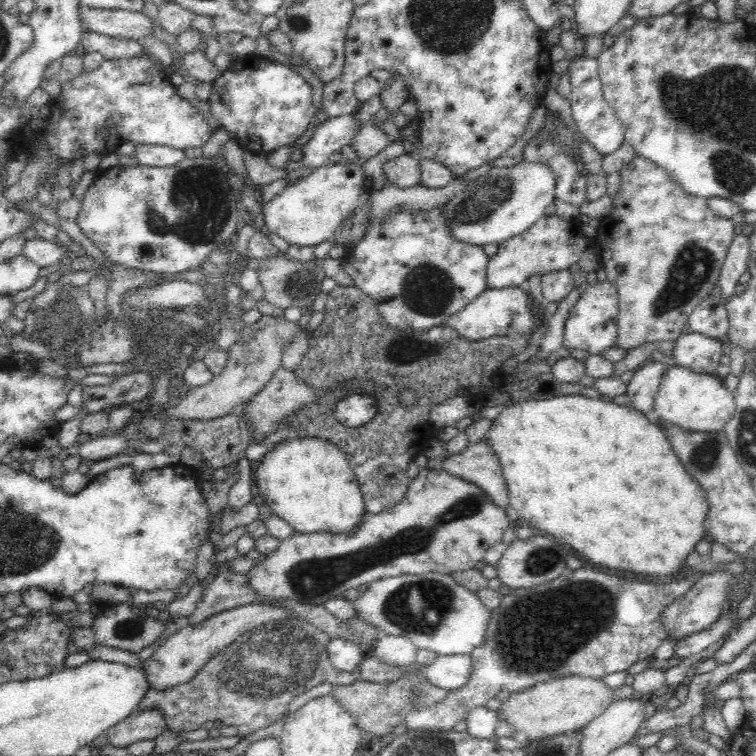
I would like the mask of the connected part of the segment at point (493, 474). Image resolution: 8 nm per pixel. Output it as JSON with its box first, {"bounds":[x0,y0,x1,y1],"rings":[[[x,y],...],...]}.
{"bounds":[442,439,509,508],"rings":[[[488,439],[468,445],[462,452],[445,456],[442,470],[482,489],[498,508],[509,505],[509,494],[503,468],[496,453],[492,453]]]}

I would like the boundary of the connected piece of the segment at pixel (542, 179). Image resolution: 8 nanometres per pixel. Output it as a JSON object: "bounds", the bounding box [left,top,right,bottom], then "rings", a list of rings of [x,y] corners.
{"bounds":[445,160,555,246],"rings":[[[522,160],[510,167],[492,167],[485,175],[471,180],[461,194],[445,205],[449,232],[457,242],[480,246],[500,244],[526,232],[536,224],[549,204],[555,202],[555,178],[546,163]]]}

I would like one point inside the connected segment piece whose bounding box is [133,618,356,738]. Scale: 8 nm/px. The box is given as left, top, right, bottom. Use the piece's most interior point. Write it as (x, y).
(248, 685)

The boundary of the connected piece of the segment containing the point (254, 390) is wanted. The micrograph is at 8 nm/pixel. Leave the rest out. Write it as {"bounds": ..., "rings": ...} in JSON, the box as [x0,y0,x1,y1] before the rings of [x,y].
{"bounds":[157,314,307,420],"rings":[[[284,314],[278,317],[262,315],[256,323],[244,326],[238,340],[228,350],[228,360],[220,374],[213,375],[212,380],[202,386],[191,388],[176,407],[160,410],[157,415],[172,419],[212,420],[230,414],[234,406],[250,401],[268,384],[281,367],[280,361],[288,344],[302,332],[307,332],[306,328],[289,322]]]}

